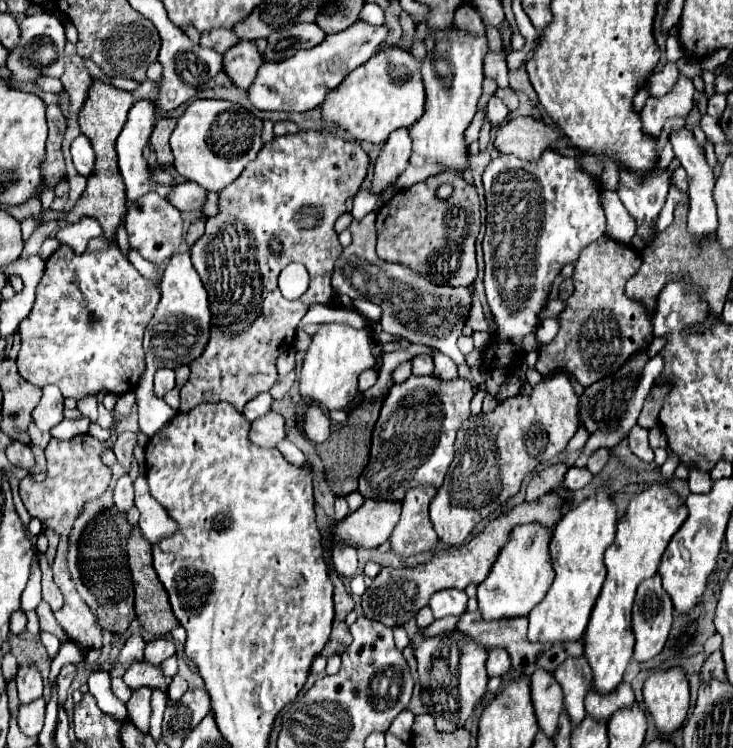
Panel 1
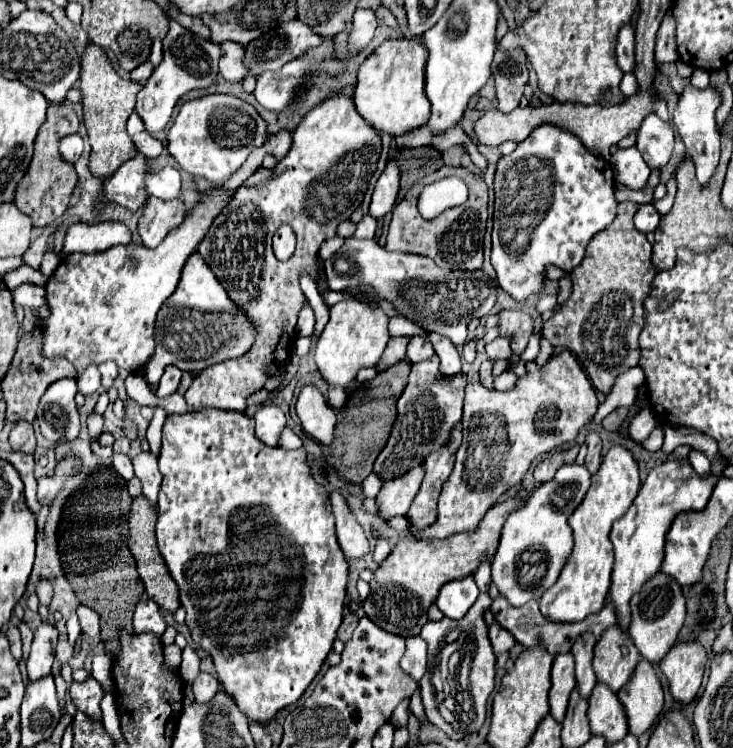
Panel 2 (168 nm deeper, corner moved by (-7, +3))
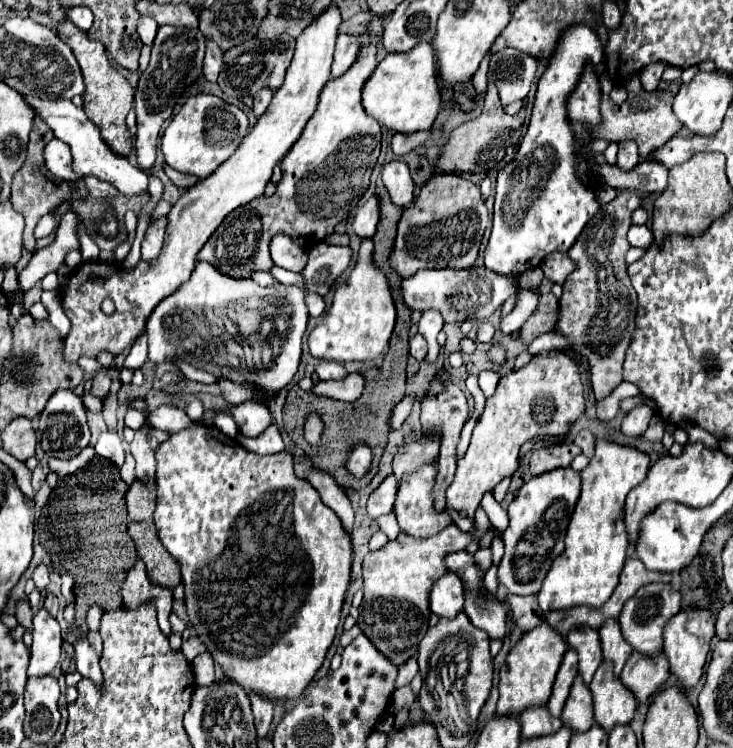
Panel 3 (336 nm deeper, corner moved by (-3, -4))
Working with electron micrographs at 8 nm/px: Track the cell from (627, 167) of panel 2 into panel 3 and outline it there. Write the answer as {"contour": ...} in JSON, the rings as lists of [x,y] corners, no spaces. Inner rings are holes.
{"contour":[[[622,140],[618,142],[618,162],[616,166],[630,172],[638,164],[638,148],[634,140]]]}

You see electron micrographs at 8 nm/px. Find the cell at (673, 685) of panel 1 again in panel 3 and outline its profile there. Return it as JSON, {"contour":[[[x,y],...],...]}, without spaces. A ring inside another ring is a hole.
{"contour":[[[700,606],[682,608],[664,626],[664,652],[670,660],[670,672],[678,676],[682,688],[688,690],[688,688],[696,686],[696,682],[700,680],[708,652],[710,652],[710,642],[714,636],[716,636],[716,628],[714,628],[712,612],[708,608],[700,608]]]}

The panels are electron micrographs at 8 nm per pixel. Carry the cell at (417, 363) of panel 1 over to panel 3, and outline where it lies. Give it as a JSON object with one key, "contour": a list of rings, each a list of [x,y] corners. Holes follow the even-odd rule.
{"contour":[[[416,334],[412,340],[410,340],[410,356],[414,356],[418,362],[426,356],[428,352],[428,346],[426,346],[426,340],[422,334]]]}

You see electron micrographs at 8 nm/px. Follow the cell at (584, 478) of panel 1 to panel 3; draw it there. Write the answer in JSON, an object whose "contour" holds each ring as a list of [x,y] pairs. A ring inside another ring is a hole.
{"contour":[[[556,468],[524,482],[508,508],[510,524],[502,534],[506,552],[498,566],[498,580],[510,594],[536,594],[540,590],[552,560],[564,552],[564,536],[578,498],[580,474],[572,468]]]}

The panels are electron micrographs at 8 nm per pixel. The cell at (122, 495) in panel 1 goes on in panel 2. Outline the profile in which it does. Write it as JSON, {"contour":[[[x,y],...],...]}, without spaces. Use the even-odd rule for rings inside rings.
{"contour":[[[114,455],[114,469],[116,473],[124,479],[124,481],[130,481],[134,477],[134,469],[132,469],[132,461],[128,455]]]}

